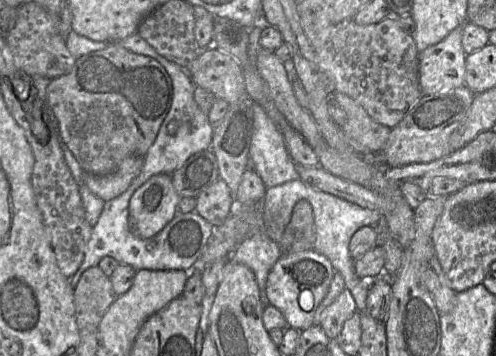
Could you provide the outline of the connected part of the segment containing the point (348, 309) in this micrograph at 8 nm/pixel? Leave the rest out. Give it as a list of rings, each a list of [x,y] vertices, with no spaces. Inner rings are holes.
[[[344,288],[337,299],[323,311],[319,325],[330,339],[335,339],[340,334],[344,323],[356,311],[352,293]]]

